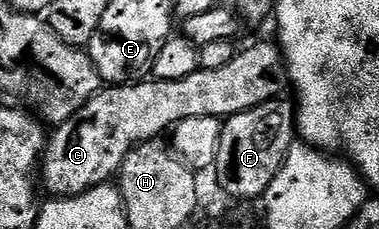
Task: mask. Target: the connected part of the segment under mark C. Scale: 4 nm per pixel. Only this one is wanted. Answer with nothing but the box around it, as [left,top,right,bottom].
[42,41,286,198]

